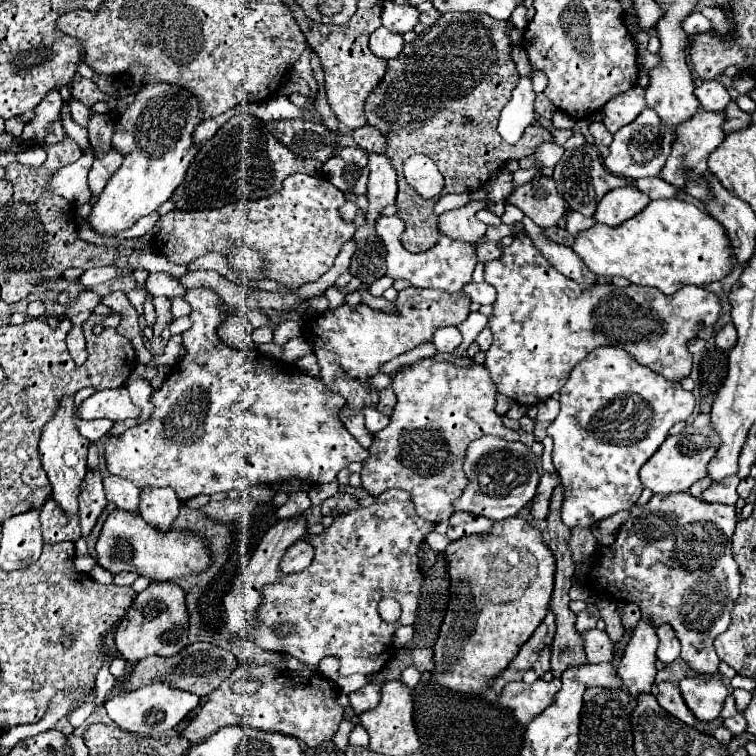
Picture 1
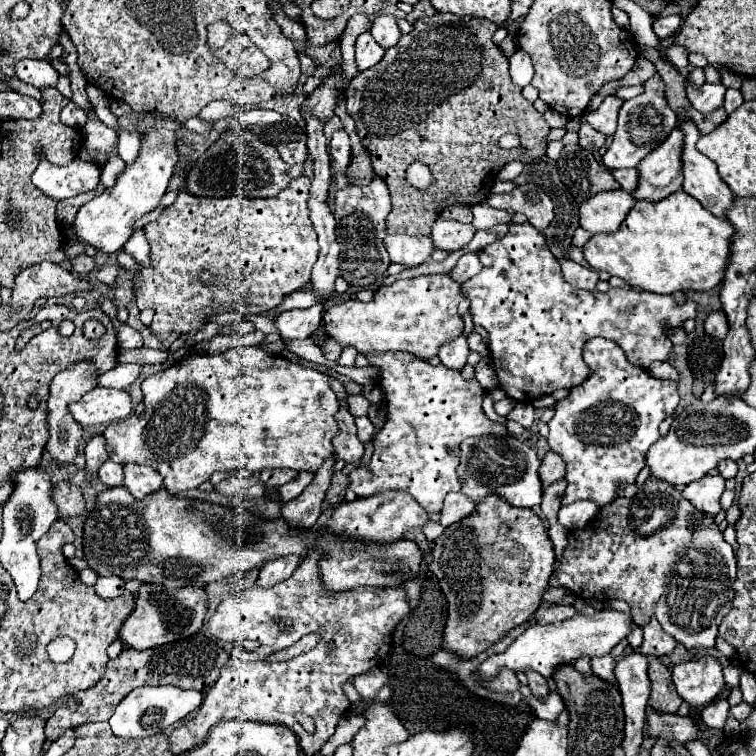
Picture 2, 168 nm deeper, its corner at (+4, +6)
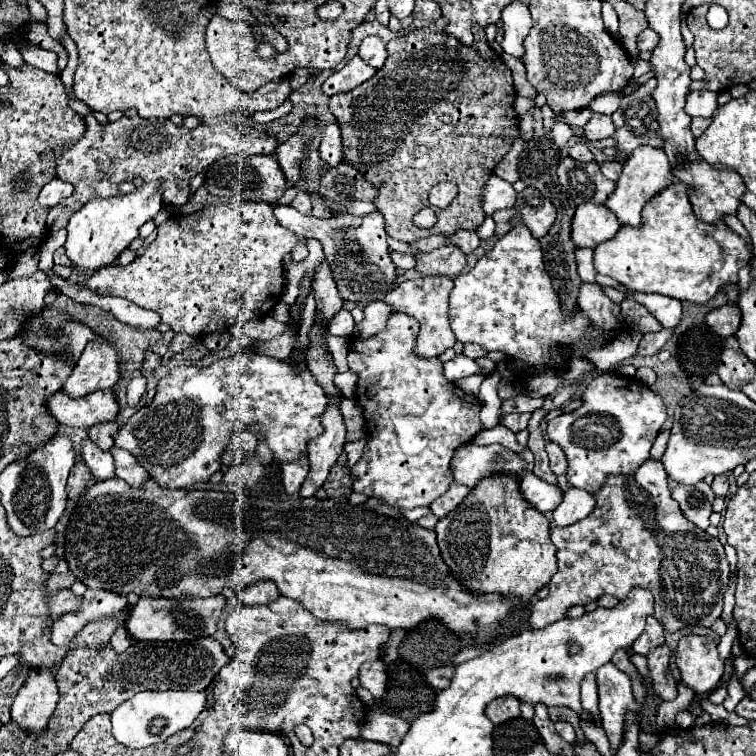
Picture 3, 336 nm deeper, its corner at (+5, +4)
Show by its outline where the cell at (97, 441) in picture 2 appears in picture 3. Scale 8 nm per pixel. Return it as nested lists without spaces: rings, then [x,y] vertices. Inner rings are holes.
[[[110,421],[110,423],[102,423],[102,425],[94,425],[88,429],[88,437],[98,445],[98,449],[102,451],[110,451],[110,447],[114,447],[114,439],[112,433],[118,429],[118,421]]]

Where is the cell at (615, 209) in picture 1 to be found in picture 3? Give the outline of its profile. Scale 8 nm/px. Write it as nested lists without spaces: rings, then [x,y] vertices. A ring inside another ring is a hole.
[[[596,203],[578,205],[572,219],[572,241],[576,247],[596,247],[602,241],[612,239],[620,229],[618,217],[606,207]]]

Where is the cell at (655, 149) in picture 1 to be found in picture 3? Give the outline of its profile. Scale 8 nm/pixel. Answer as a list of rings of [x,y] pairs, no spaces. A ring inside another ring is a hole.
[[[652,77],[636,91],[626,95],[620,107],[612,113],[612,121],[616,125],[614,141],[618,155],[632,155],[634,149],[642,145],[662,147],[664,139],[658,135],[658,109],[656,101],[652,99],[652,91],[656,89],[656,79]]]

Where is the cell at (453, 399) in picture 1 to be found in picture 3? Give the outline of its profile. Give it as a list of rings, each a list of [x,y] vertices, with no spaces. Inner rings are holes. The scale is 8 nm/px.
[[[390,313],[388,325],[382,333],[364,341],[352,339],[348,353],[350,371],[358,373],[356,401],[362,405],[368,425],[368,443],[364,455],[352,467],[354,491],[364,493],[366,497],[382,499],[394,509],[430,505],[434,499],[444,495],[454,481],[450,471],[452,453],[464,443],[470,443],[482,431],[482,421],[478,417],[482,403],[444,379],[442,363],[438,359],[420,359],[414,355],[416,331],[418,327],[412,317],[404,313]]]

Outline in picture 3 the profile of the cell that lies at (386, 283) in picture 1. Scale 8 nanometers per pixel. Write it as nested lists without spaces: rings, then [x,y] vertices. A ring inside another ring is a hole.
[[[370,301],[364,307],[364,321],[354,327],[352,339],[360,337],[360,335],[364,335],[364,339],[366,339],[366,337],[372,337],[378,331],[382,331],[386,327],[390,313],[392,313],[392,309],[384,301]]]

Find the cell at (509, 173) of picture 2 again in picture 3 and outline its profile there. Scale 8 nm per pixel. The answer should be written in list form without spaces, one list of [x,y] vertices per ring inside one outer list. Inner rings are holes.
[[[490,177],[486,183],[484,201],[482,201],[486,215],[492,215],[498,209],[512,207],[514,203],[516,203],[516,191],[512,189],[512,185],[500,177]]]

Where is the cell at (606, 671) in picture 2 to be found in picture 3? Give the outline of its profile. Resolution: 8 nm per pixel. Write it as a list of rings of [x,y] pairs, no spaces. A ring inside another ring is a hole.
[[[606,663],[596,671],[598,681],[598,695],[600,695],[600,715],[602,715],[602,729],[608,733],[612,743],[612,751],[622,743],[624,731],[624,713],[636,711],[640,713],[638,703],[632,697],[630,677],[620,671],[614,663]]]

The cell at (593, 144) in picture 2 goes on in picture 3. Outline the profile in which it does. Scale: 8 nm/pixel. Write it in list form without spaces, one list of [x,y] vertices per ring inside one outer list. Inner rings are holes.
[[[576,143],[574,147],[570,147],[570,155],[578,161],[592,161],[594,159],[594,155],[586,143]]]

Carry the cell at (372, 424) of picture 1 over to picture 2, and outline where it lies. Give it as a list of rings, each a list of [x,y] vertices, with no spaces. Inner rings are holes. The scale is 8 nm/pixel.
[[[357,417],[357,419],[355,419],[355,425],[357,425],[357,439],[359,439],[363,445],[367,445],[367,443],[371,441],[373,433],[375,433],[373,423],[369,421],[369,417]]]

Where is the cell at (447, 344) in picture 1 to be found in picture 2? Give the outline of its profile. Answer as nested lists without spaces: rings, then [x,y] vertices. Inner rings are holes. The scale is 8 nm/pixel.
[[[461,335],[457,337],[455,341],[451,343],[445,343],[441,349],[439,349],[439,357],[441,357],[441,363],[447,367],[447,369],[453,369],[453,371],[461,371],[467,363],[467,355],[469,355],[469,347],[467,347],[467,339]]]

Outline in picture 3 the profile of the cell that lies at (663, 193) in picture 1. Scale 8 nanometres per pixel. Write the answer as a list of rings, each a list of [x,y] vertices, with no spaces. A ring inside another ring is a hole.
[[[606,161],[606,163],[600,163],[600,171],[612,179],[612,181],[618,181],[620,179],[620,173],[622,173],[622,163],[618,161]]]

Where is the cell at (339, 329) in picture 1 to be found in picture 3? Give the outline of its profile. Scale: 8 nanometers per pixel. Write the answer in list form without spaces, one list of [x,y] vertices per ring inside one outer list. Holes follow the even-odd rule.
[[[426,275],[426,277],[402,281],[392,291],[388,291],[388,295],[384,295],[384,303],[388,303],[394,313],[406,313],[418,321],[420,331],[418,331],[416,347],[414,347],[418,357],[424,357],[424,359],[438,357],[446,349],[454,347],[454,343],[456,343],[454,331],[448,321],[448,295],[450,295],[452,287],[454,287],[454,281],[450,277]]]

